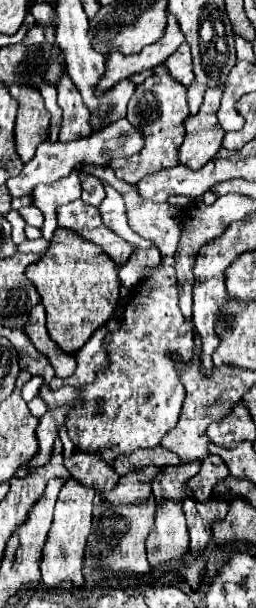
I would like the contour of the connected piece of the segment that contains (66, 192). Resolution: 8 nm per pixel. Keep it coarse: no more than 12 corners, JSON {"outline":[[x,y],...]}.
{"outline":[[79,170],[37,186],[33,204],[43,212],[43,238],[57,228],[55,210],[81,198]]}

